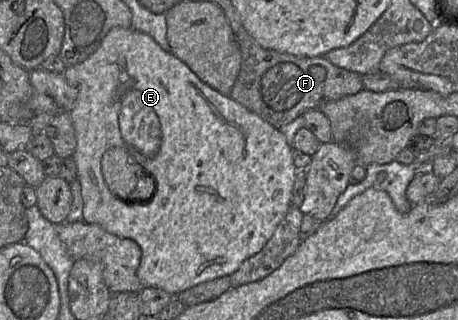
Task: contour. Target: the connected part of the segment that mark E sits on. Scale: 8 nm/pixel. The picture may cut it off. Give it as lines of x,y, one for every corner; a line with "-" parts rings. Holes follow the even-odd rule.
112,28
92,55
80,64
66,67
63,75
78,92
69,114
76,137
76,147
72,158
75,161
77,179
81,185
83,221
89,224
98,224
107,232
118,237
131,239
139,245
141,260
136,274
144,287
160,288
170,294
177,295
198,284
231,275
245,259
258,253
264,247
291,206
292,188
297,173
293,165
293,148
279,129
233,100
229,95
223,95
203,83
172,52
164,51
151,36
133,28
-
112,147
127,150
144,171
152,177
155,187
153,195
149,196
147,202
128,203
115,197
108,189
101,173
101,159
105,151

